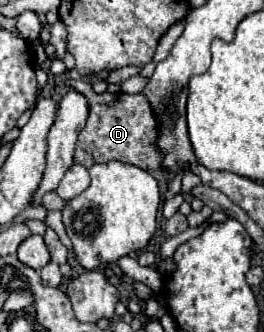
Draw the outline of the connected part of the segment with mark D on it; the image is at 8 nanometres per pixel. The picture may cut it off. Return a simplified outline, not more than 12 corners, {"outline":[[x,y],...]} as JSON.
{"outline":[[92,92],[74,160],[160,170],[156,118],[142,94]]}

